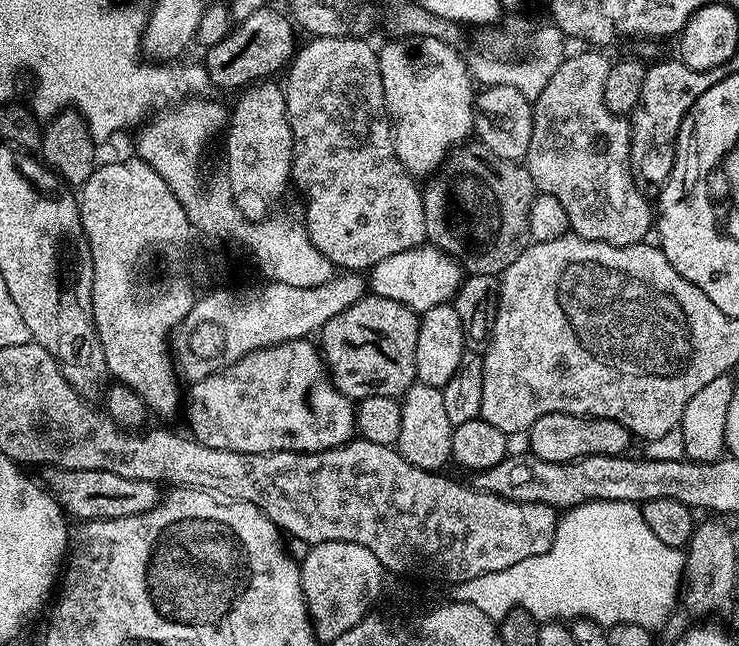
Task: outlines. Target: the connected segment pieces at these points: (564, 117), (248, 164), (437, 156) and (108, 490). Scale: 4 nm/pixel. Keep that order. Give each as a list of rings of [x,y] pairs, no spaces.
[[[580,52],[577,56],[569,55],[558,66],[558,70],[554,70],[554,78],[550,78],[550,82],[546,82],[546,90],[542,90],[542,94],[538,94],[538,98],[532,105],[534,130],[530,134],[530,150],[526,157],[526,167],[530,178],[536,183],[537,193],[558,198],[562,210],[566,210],[569,229],[571,229],[575,235],[580,236],[584,240],[606,242],[610,246],[630,246],[631,244],[641,243],[647,232],[654,228],[654,208],[653,205],[652,208],[648,205],[647,198],[643,196],[645,193],[642,191],[641,185],[637,184],[636,179],[632,177],[632,165],[628,162],[630,158],[630,142],[632,141],[632,129],[629,121],[623,116],[615,116],[615,114],[608,109],[604,101],[606,74],[608,73],[609,67],[610,60],[607,60],[602,53]]]
[[[257,82],[247,85],[239,93],[236,105],[230,108],[230,115],[226,120],[228,137],[224,140],[224,152],[228,155],[226,169],[233,190],[233,202],[238,210],[250,220],[263,220],[273,211],[272,203],[290,188],[292,178],[292,131],[288,121],[288,111],[284,101],[284,89],[276,82]]]
[[[429,36],[399,39],[386,45],[384,49],[381,47],[378,52],[384,102],[396,141],[396,157],[413,177],[427,177],[448,159],[453,148],[465,143],[473,135],[474,80],[466,60],[451,48],[453,45],[449,41]]]
[[[45,467],[43,472],[43,487],[76,522],[130,518],[134,514],[142,514],[150,510],[162,499],[162,492],[159,492],[157,482],[142,482],[138,478],[118,478],[118,474],[106,474],[106,470],[66,470]]]

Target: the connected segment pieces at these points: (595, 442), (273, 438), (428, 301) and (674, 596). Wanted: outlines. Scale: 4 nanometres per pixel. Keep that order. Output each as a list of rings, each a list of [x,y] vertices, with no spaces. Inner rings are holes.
[[[546,414],[535,420],[526,433],[531,455],[546,462],[570,462],[583,456],[623,456],[634,443],[634,437],[626,426],[610,418],[575,416],[574,414]]]
[[[311,339],[291,340],[246,354],[221,372],[195,381],[186,392],[188,428],[192,439],[214,450],[246,454],[263,452],[321,452],[347,444],[357,435],[356,410],[351,399],[335,387],[321,355]]]
[[[421,246],[382,258],[382,262],[375,264],[367,273],[366,284],[372,294],[393,299],[422,314],[434,306],[449,303],[460,289],[461,279],[462,269],[451,256],[447,256],[441,248]]]
[[[592,500],[589,504],[579,504],[577,510],[584,520],[576,524],[576,516],[572,516],[572,524],[557,523],[554,542],[550,550],[546,550],[546,554],[552,556],[552,572],[548,572],[552,592],[584,592],[584,618],[603,626],[637,624],[649,630],[662,627],[682,592],[685,553],[666,546],[666,542],[646,526],[639,504]]]

